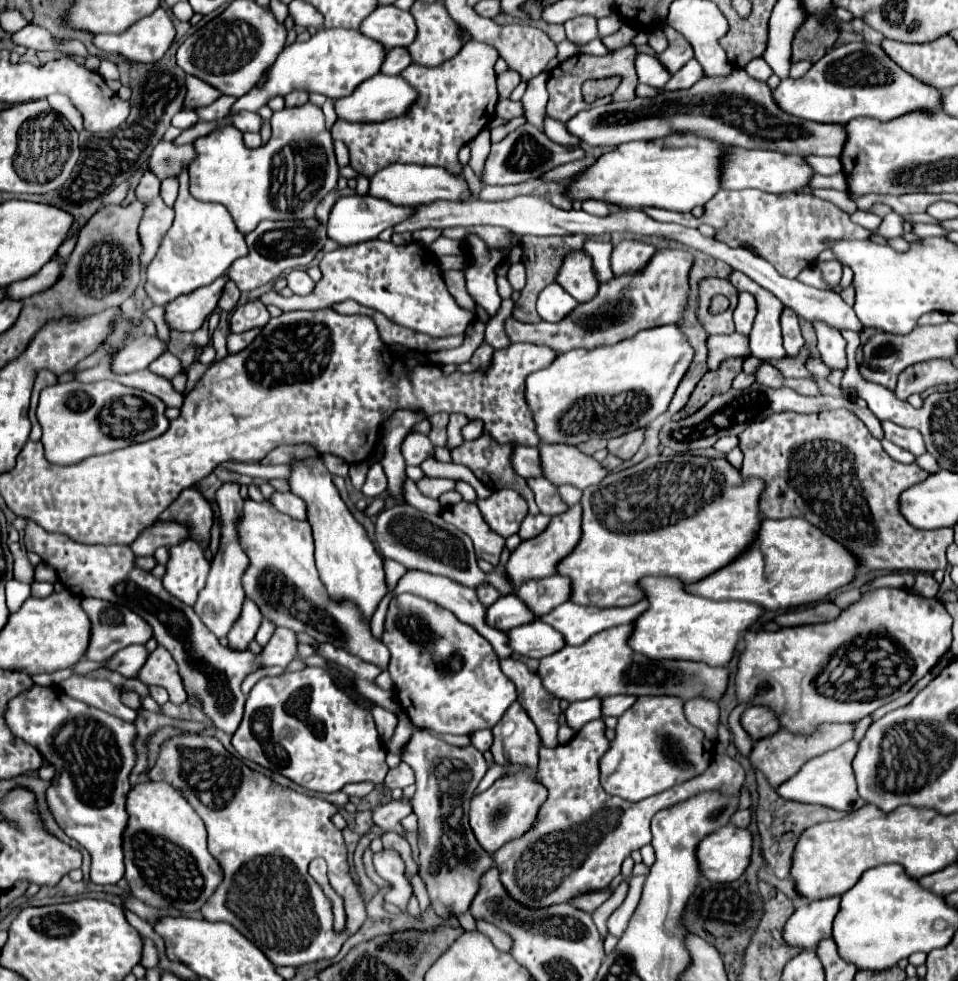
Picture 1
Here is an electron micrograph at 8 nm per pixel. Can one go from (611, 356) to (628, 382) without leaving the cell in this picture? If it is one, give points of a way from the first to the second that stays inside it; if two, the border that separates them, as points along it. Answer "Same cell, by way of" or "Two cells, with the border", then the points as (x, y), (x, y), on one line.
Same cell, by way of (618, 369)

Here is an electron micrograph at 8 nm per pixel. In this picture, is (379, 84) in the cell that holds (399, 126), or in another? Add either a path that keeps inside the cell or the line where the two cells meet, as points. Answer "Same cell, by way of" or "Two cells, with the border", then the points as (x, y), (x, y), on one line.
Two cells, with the border (339, 118), (347, 119), (351, 122), (382, 122), (407, 114), (416, 104), (418, 92), (401, 74)

